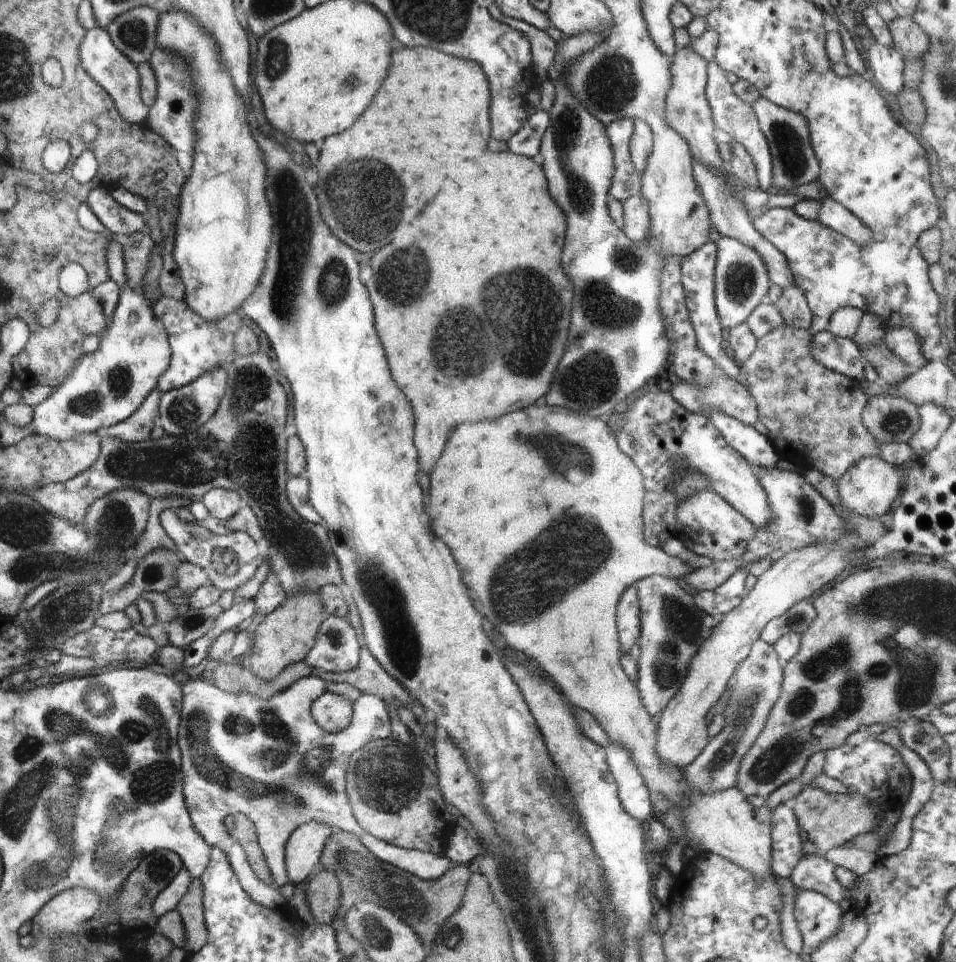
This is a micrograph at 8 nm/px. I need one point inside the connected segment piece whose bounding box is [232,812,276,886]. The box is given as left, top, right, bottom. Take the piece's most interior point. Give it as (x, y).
(244, 831)

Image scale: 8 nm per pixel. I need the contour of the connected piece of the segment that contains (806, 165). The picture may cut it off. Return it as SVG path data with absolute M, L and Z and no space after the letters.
M760 96L752 104L760 130L766 137L773 164L773 185L788 190L816 180L819 176L819 160L814 154L807 120L790 109L771 103Z

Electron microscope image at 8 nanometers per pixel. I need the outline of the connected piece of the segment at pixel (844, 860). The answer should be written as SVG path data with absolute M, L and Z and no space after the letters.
M848 844L831 848L825 852L824 858L834 867L846 868L857 876L862 876L874 869L879 857L874 853L859 850L853 844Z

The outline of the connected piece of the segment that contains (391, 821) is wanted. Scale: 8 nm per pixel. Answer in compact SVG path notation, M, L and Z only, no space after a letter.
M390 736L387 739L374 739L360 747L352 753L348 761L346 792L354 818L367 833L405 849L418 849L435 855L444 854L448 838L456 827L457 818L450 814L437 775L426 767L414 744L405 745Z

